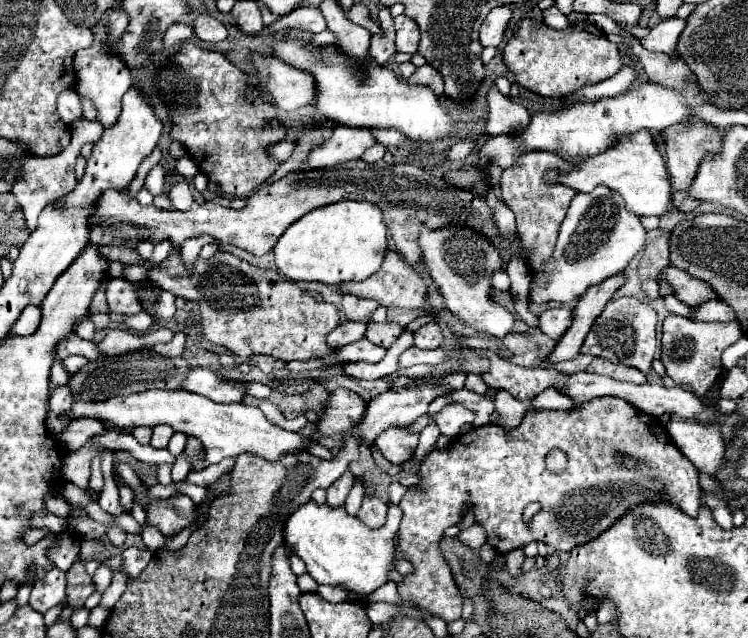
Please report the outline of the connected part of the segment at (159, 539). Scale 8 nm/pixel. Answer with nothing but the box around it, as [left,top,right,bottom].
[142,525,171,553]

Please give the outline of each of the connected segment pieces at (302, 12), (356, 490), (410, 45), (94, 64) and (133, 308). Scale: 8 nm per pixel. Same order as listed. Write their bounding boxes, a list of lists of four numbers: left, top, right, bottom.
[[271,8,327,34],[345,478,365,516],[393,14,421,54],[73,8,131,128],[107,278,141,314]]

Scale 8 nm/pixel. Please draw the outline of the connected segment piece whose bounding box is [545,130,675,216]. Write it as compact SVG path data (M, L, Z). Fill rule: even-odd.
M641 130L637 132L637 136L629 136L629 140L615 144L609 152L599 152L597 156L579 160L577 166L579 170L573 170L565 176L559 176L557 172L549 172L545 180L561 182L577 192L589 192L597 184L605 184L617 190L625 200L625 208L629 208L629 212L637 216L663 216L675 210L671 174L665 166L661 148L649 130Z

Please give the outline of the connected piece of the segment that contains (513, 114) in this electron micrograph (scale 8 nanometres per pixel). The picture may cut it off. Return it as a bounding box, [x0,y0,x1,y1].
[487,86,530,134]

